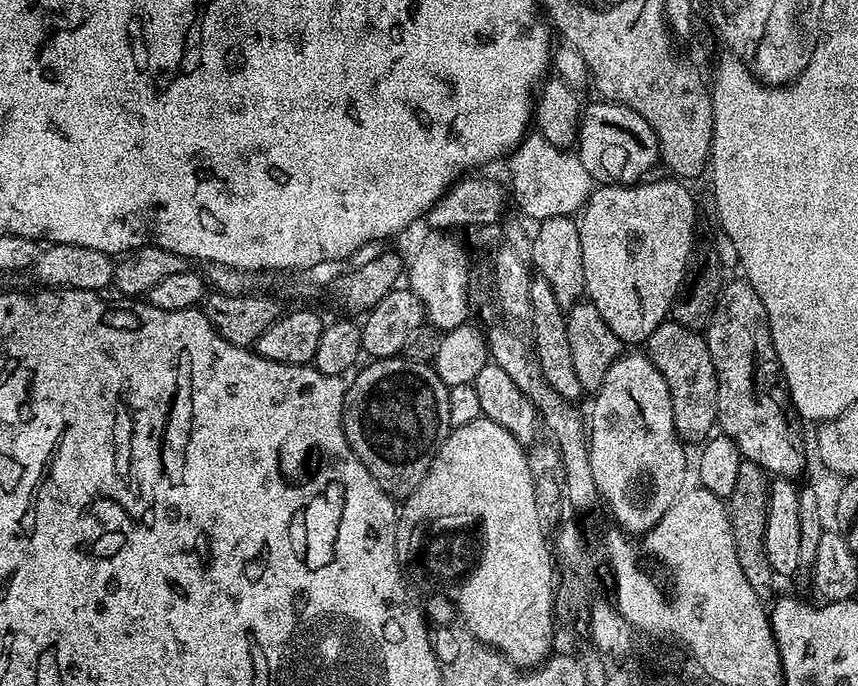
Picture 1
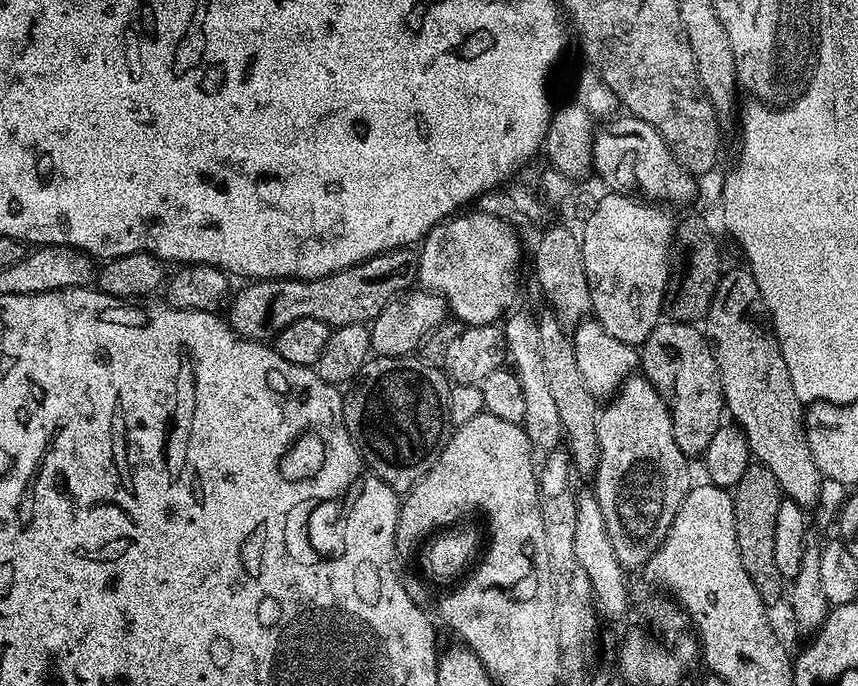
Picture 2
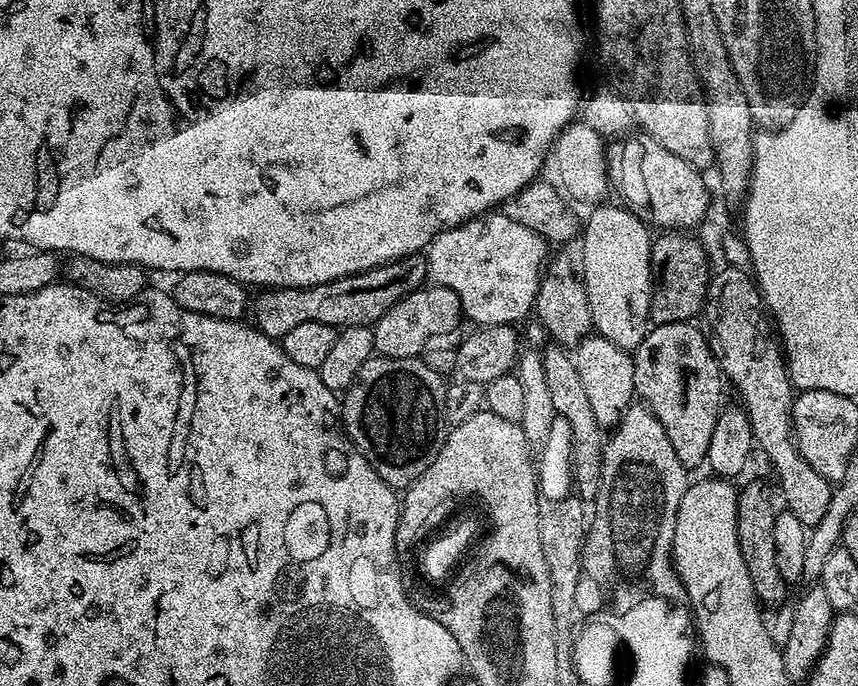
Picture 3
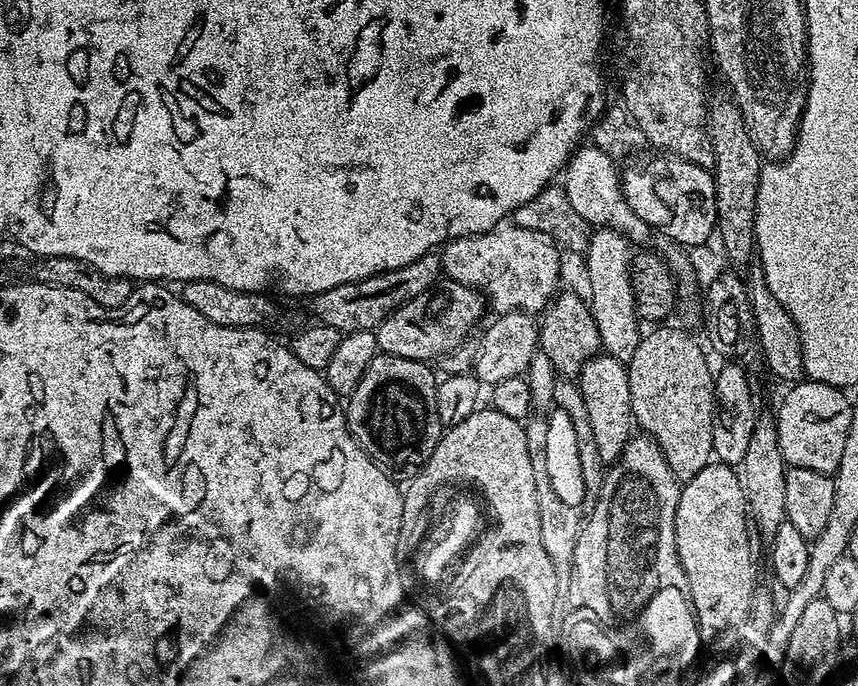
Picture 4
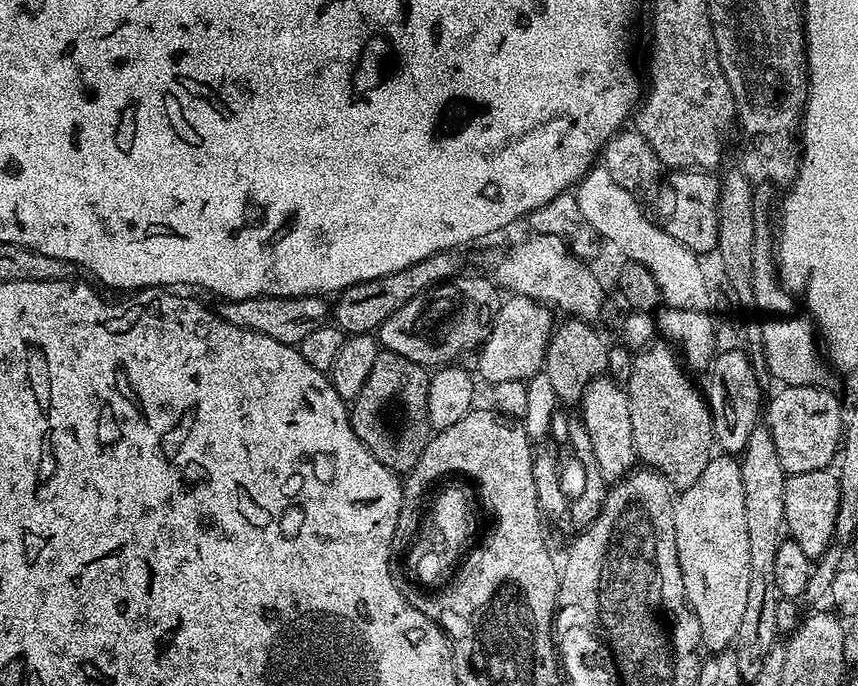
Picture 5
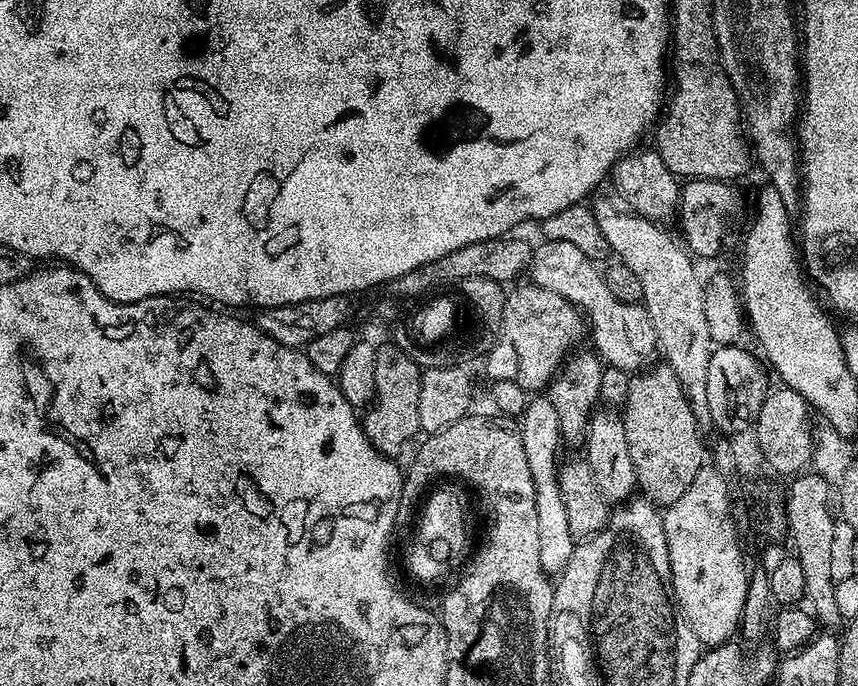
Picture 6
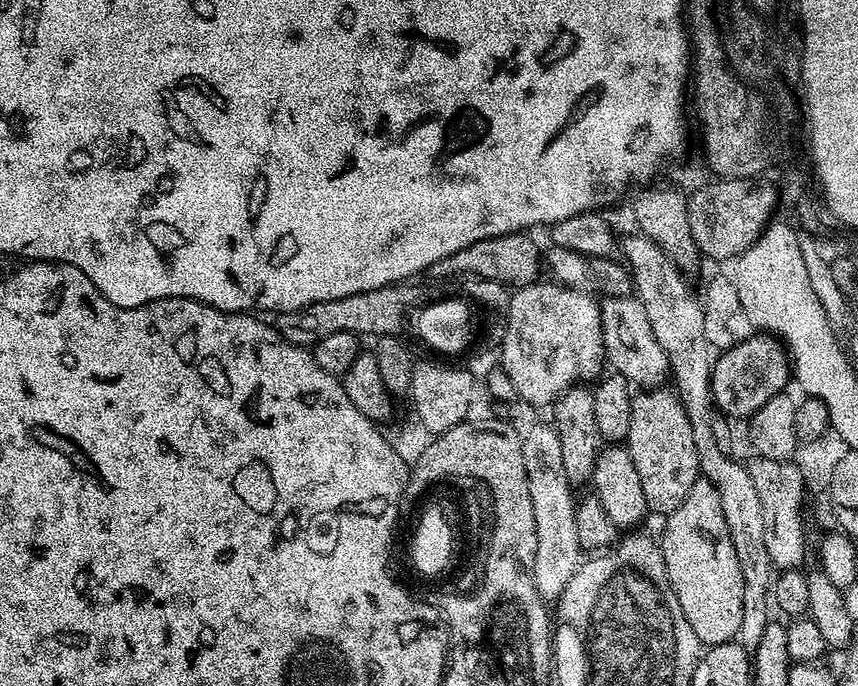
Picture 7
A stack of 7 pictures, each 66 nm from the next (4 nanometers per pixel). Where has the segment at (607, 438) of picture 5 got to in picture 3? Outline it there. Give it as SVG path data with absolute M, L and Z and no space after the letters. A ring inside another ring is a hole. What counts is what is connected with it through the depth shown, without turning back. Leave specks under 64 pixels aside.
M589 334L575 345L574 359L578 370L578 379L586 389L586 398L590 401L594 418L598 418L601 428L615 429L622 414L634 403L636 387L634 386L632 352L614 346L614 342L610 342L598 334Z

